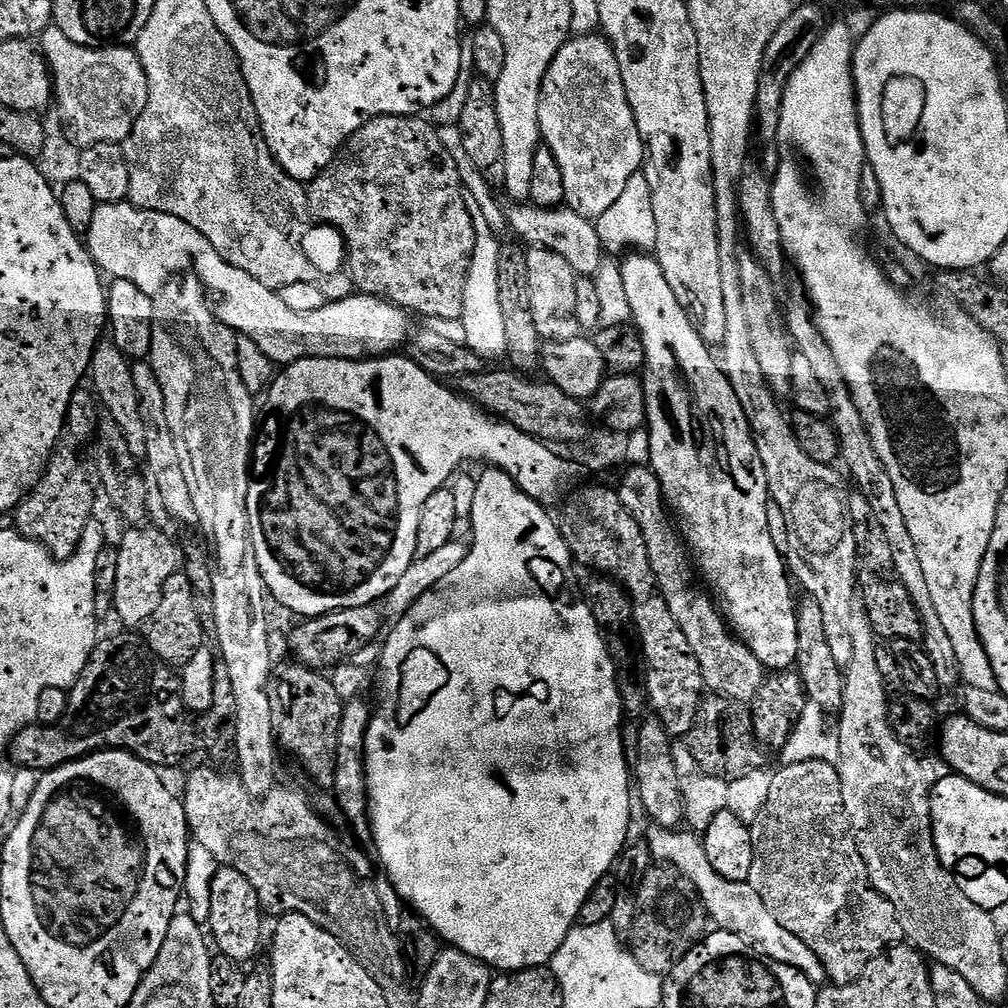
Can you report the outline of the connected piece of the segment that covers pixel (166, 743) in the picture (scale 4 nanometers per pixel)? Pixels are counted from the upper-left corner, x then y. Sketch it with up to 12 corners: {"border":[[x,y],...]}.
{"border":[[136,634],[97,643],[20,768],[94,752],[172,768],[197,742],[173,665]]}

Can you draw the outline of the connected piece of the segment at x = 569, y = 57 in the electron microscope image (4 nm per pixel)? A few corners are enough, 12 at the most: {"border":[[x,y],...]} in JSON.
{"border":[[576,34],[538,118],[594,222],[646,159],[607,38]]}

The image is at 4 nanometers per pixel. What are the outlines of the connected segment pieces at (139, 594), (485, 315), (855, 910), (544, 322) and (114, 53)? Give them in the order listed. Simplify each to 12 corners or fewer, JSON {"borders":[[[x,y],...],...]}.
{"borders":[[[127,530],[116,556],[116,612],[136,630],[181,567],[177,541]],[[472,190],[474,254],[458,321],[481,361],[506,357],[502,241]],[[835,764],[772,772],[746,883],[853,984],[905,939]],[[527,249],[535,329],[544,342],[581,339],[574,266]],[[128,46],[42,51],[59,118],[83,150],[120,144],[146,110],[146,70]]]}

